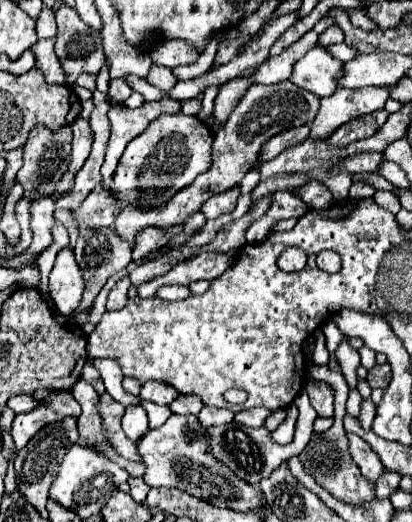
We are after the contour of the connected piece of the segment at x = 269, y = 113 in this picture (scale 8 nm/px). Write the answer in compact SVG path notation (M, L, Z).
M290 80L278 82L278 84L254 84L248 88L246 96L238 102L236 110L230 114L226 126L214 136L214 144L212 144L212 166L208 172L200 174L200 178L196 178L196 182L192 182L190 186L186 186L184 190L180 190L172 202L168 202L168 206L160 206L160 210L132 210L130 206L126 206L114 222L114 230L120 238L124 238L126 242L136 240L136 234L142 232L148 226L156 226L156 228L168 228L168 226L178 226L184 224L192 214L200 212L202 204L212 198L214 194L220 194L232 186L238 186L240 180L244 178L244 174L256 166L256 154L260 152L260 146L264 140L268 140L272 134L284 132L288 128L296 128L296 126L304 126L310 124L318 112L318 102L320 98L300 86L296 86Z

